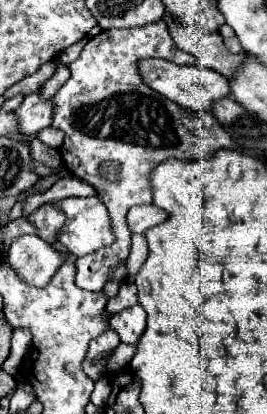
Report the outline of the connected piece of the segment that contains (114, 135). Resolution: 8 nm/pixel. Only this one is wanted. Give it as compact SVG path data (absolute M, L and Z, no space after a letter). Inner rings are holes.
M163 20L141 28L103 30L91 38L81 50L81 56L69 64L71 78L53 98L51 128L65 132L59 148L63 166L97 190L97 196L109 210L115 236L111 246L79 256L75 262L75 284L89 292L99 292L107 282L105 276L109 268L127 260L131 232L125 224L125 212L131 206L151 204L151 168L171 156L181 160L207 160L217 148L239 148L211 112L183 108L143 84L137 72L137 60L141 58L167 58L175 64L195 64L191 54L175 46ZM103 160L117 160L123 170L127 170L127 190L117 190L117 184L99 178L97 170Z

